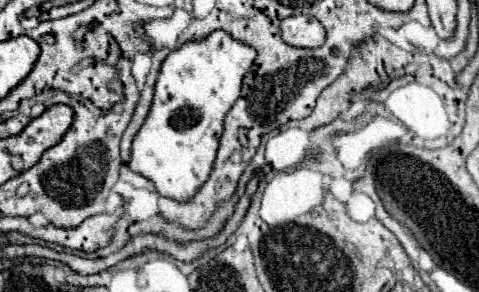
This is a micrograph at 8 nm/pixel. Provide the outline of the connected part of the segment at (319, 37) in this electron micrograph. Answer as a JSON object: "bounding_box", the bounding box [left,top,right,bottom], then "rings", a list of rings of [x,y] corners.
{"bounding_box":[280,16,326,48],"rings":[[[314,16],[284,18],[280,30],[282,40],[296,48],[318,48],[326,40],[326,30]]]}

